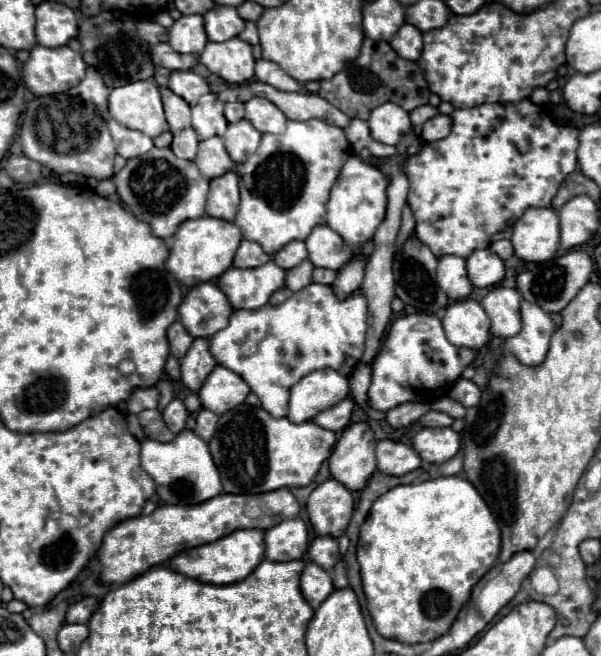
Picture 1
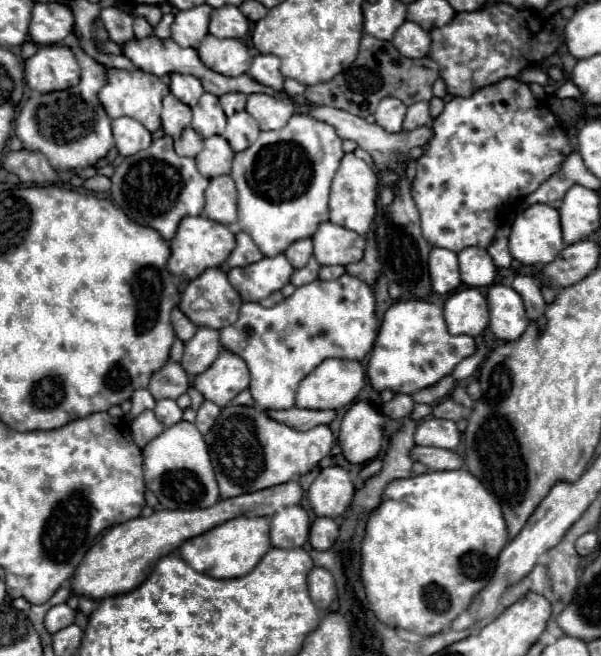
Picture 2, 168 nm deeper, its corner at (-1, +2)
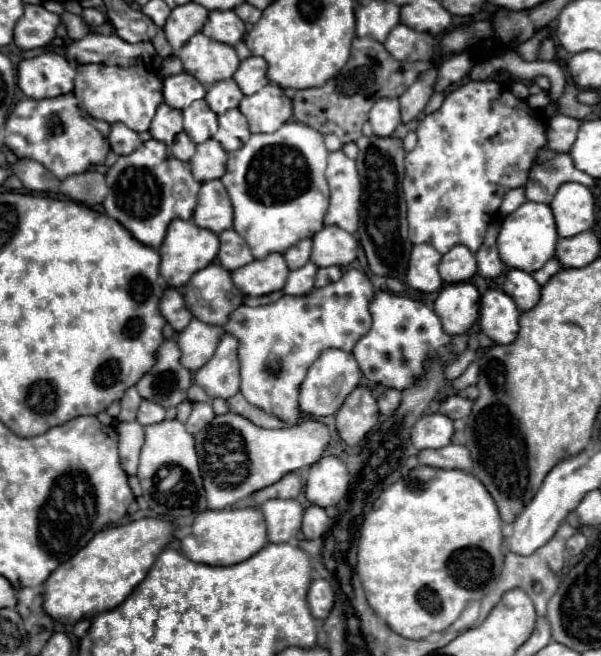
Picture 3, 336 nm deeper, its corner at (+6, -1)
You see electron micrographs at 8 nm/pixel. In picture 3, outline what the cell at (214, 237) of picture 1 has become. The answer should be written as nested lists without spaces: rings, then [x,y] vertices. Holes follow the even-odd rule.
[[[176,218],[174,222],[170,222],[166,238],[162,242],[162,246],[158,248],[160,254],[160,276],[166,280],[168,286],[172,288],[180,288],[184,286],[194,272],[206,268],[218,254],[218,236],[210,230],[204,230],[200,226],[196,226],[192,220],[180,220]]]

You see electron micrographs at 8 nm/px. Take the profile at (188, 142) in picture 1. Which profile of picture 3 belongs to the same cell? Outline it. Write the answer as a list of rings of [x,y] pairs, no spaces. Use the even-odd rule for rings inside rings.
[[[180,132],[180,134],[176,136],[174,144],[172,144],[172,154],[174,154],[178,160],[188,162],[188,160],[194,156],[194,152],[196,152],[196,144],[188,138],[186,132]]]

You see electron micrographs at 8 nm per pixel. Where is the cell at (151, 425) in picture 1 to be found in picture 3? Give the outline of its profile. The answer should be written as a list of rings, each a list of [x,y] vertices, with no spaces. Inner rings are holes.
[[[122,422],[118,426],[118,436],[120,436],[122,468],[128,476],[134,476],[138,468],[140,448],[144,444],[144,428],[138,422]]]

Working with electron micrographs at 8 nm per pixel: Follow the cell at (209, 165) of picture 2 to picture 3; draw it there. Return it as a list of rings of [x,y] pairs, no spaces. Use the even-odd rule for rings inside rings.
[[[206,140],[196,146],[196,154],[190,160],[192,174],[198,182],[208,182],[214,178],[222,178],[226,172],[226,150],[214,140]]]

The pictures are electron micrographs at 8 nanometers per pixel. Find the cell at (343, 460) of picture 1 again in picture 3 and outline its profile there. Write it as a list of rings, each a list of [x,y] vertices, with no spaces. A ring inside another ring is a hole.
[[[356,386],[336,412],[336,430],[340,438],[350,446],[358,444],[376,422],[378,422],[378,404],[370,388],[366,386]]]

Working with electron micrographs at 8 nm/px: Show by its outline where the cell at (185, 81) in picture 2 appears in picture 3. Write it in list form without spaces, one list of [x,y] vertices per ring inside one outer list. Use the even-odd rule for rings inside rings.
[[[186,72],[164,78],[164,102],[168,106],[174,106],[176,110],[184,110],[194,100],[200,100],[204,96],[206,96],[204,86]]]

